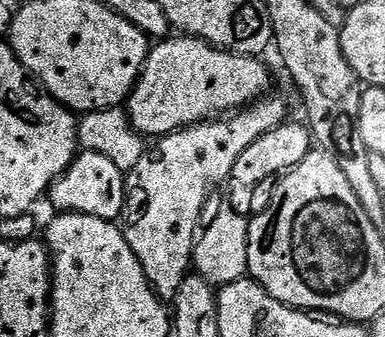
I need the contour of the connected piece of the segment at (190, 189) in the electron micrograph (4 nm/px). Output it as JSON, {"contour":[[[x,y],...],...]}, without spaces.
{"contour":[[[262,97],[248,109],[238,110],[228,117],[194,123],[174,131],[172,135],[158,138],[154,142],[157,144],[146,149],[126,174],[125,208],[121,211],[119,226],[127,245],[131,245],[131,253],[139,257],[139,265],[143,265],[143,273],[158,299],[172,301],[179,293],[179,285],[183,285],[186,275],[190,274],[195,240],[199,235],[197,226],[201,223],[201,214],[205,211],[213,183],[221,183],[232,176],[235,161],[239,161],[239,153],[243,153],[247,145],[259,141],[263,133],[271,133],[271,129],[286,122],[284,101],[269,98]]]}

